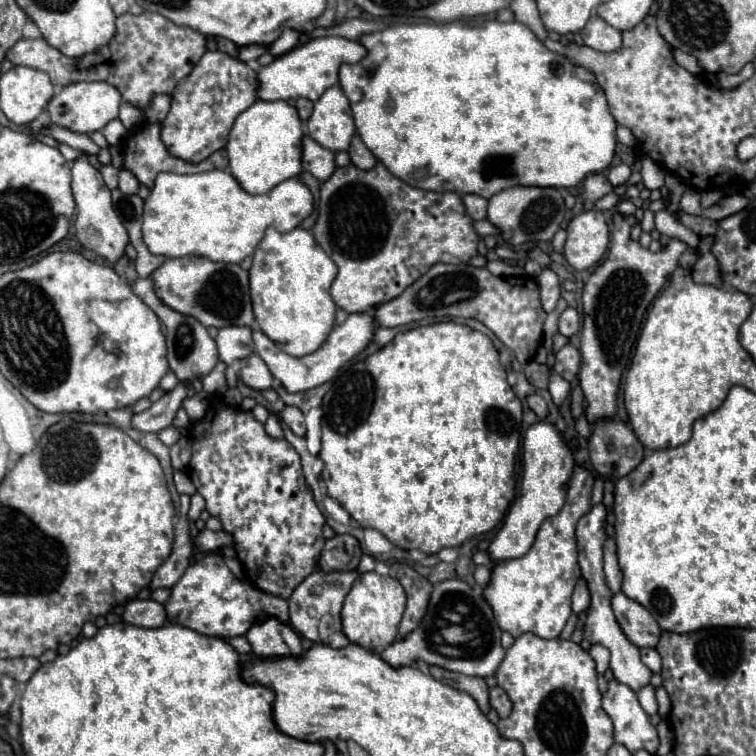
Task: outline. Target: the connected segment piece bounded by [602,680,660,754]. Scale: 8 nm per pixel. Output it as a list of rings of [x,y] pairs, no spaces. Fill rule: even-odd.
[[[610,680],[608,690],[602,696],[602,708],[614,722],[614,740],[618,744],[626,746],[632,754],[638,752],[638,750],[646,750],[650,754],[656,754],[656,750],[660,746],[656,728],[652,726],[650,716],[642,710],[642,706],[638,702],[638,696],[636,696],[636,692],[632,688],[626,688],[626,684],[618,684],[618,680]]]

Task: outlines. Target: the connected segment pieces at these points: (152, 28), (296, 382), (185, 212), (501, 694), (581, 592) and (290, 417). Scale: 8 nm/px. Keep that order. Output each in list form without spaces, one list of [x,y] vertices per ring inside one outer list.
[[[126,12],[116,20],[116,36],[100,50],[82,58],[68,58],[56,48],[48,46],[46,40],[18,40],[6,54],[12,64],[30,66],[50,76],[52,84],[68,86],[82,80],[102,80],[118,88],[122,100],[144,110],[150,106],[156,94],[174,90],[192,72],[196,62],[208,50],[208,36],[198,30],[176,26],[156,12],[142,12],[138,16]]]
[[[370,312],[350,314],[344,324],[336,326],[330,332],[330,336],[328,336],[328,340],[326,340],[326,344],[322,348],[318,348],[316,352],[306,354],[302,358],[294,358],[294,356],[282,352],[262,330],[256,330],[254,332],[254,352],[268,364],[270,372],[274,374],[274,378],[278,378],[288,392],[304,392],[304,390],[322,386],[324,382],[332,380],[338,374],[338,370],[348,360],[358,356],[372,342],[372,338],[374,338],[374,322],[376,320],[374,320],[374,316]]]
[[[210,170],[202,174],[174,174],[174,172],[160,172],[156,182],[150,190],[148,200],[144,200],[144,244],[150,252],[166,256],[166,258],[180,258],[198,254],[210,258],[214,262],[242,262],[246,256],[252,256],[256,244],[262,240],[268,226],[274,226],[278,232],[294,230],[304,218],[312,214],[314,200],[310,190],[298,180],[290,178],[268,190],[266,194],[248,194],[240,188],[240,184],[224,170]]]
[[[494,686],[494,688],[490,690],[490,704],[492,704],[492,708],[498,712],[500,718],[510,716],[510,712],[512,712],[510,698],[508,698],[506,692],[504,692],[502,688],[498,688],[498,686]]]
[[[580,578],[576,584],[576,590],[574,590],[574,596],[572,596],[572,610],[576,614],[580,614],[588,606],[590,606],[590,590],[586,588],[586,580]]]
[[[286,406],[280,412],[280,418],[292,428],[292,432],[296,436],[304,436],[306,434],[306,424],[304,424],[304,414],[296,408],[296,406]]]

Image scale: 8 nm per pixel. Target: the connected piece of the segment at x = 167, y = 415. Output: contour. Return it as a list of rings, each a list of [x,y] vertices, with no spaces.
[[[178,382],[178,386],[170,392],[166,392],[158,402],[154,402],[148,410],[132,416],[132,428],[142,432],[160,432],[172,424],[172,418],[176,410],[182,406],[182,400],[186,398],[190,384]]]

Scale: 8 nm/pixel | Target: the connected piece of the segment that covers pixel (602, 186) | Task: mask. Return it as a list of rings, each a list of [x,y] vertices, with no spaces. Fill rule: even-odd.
[[[590,174],[586,180],[584,180],[584,198],[590,200],[590,202],[596,202],[598,198],[606,196],[612,192],[612,184],[608,182],[606,174]]]

